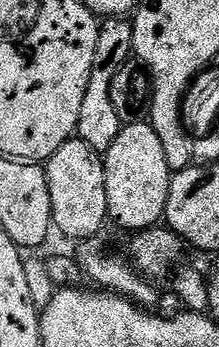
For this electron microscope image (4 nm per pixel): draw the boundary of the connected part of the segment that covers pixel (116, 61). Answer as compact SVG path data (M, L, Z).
M109 17L102 22L97 39L97 55L93 55L93 71L89 75L89 87L85 87L85 99L81 102L81 115L75 128L78 140L89 143L93 151L106 155L109 147L113 147L117 135L122 131L124 122L113 108L111 88L117 71L132 60L133 27L131 21L121 17Z

